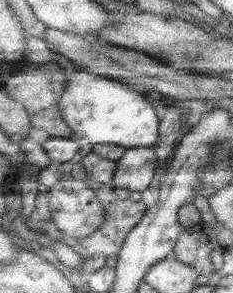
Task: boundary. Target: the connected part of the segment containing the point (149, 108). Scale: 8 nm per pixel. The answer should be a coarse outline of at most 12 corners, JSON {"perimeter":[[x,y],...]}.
{"perimeter":[[55,52],[82,142],[154,148],[162,119],[133,87]]}

